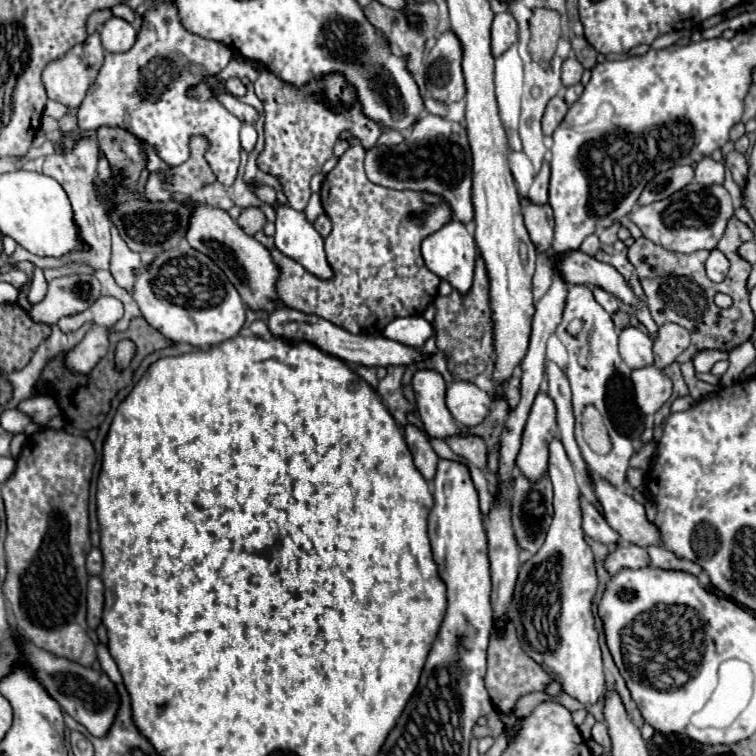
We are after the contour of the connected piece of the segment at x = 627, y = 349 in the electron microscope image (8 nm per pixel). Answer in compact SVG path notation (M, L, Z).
M625 328L619 332L619 354L631 370L655 364L651 338L639 328Z

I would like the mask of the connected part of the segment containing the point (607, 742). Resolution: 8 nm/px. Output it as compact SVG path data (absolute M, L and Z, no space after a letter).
M597 722L595 726L593 726L593 740L597 742L597 744L601 744L603 748L611 748L611 738L609 738L609 732L607 732L607 726L603 724L603 722Z

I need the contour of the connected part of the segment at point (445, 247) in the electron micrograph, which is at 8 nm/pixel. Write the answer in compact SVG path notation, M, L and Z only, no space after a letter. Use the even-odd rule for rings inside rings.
M453 220L451 224L447 224L447 228L441 228L439 232L435 232L435 236L429 236L427 240L423 240L421 252L427 268L433 274L437 274L441 280L447 280L459 294L463 296L469 294L473 284L477 246L475 246L475 238L467 232L465 224L461 224L459 220Z

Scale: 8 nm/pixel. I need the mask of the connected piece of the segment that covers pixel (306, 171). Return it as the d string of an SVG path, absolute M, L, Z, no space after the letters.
M261 70L253 86L265 106L265 148L259 154L257 166L263 172L281 176L283 192L291 208L299 212L303 212L309 202L311 176L321 172L321 164L333 156L333 146L343 132L355 134L363 148L371 148L381 134L381 126L361 114L355 92L351 92L343 76L327 76L327 80L307 84L307 88L299 92L283 84L277 76L271 76L271 72Z

